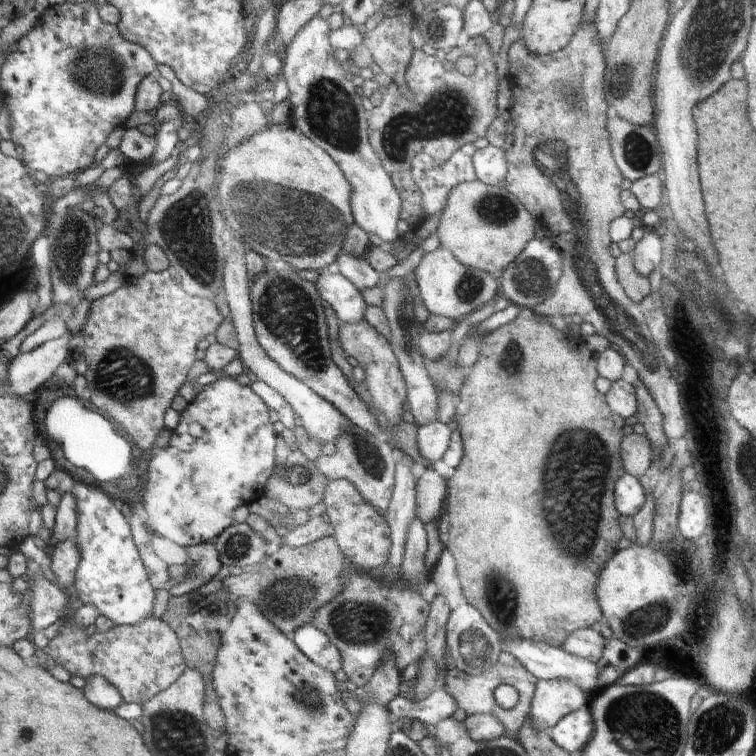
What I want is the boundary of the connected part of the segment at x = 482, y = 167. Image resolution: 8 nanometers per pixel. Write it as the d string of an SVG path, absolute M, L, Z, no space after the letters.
M489 144L473 154L477 179L490 186L501 186L507 175L505 150Z

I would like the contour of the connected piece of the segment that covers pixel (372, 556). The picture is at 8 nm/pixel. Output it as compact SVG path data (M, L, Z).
M344 479L329 481L323 502L335 530L334 538L346 560L351 561L356 568L368 572L384 566L392 546L389 523L365 501L353 483Z

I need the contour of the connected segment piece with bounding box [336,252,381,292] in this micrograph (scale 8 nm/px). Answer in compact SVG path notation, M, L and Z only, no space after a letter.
M341 252L336 260L339 264L339 273L345 276L362 292L381 282L380 273L365 259L353 254Z

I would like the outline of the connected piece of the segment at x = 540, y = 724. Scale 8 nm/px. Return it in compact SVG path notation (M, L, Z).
M537 679L528 720L541 731L549 731L562 717L586 702L580 685L574 681Z

